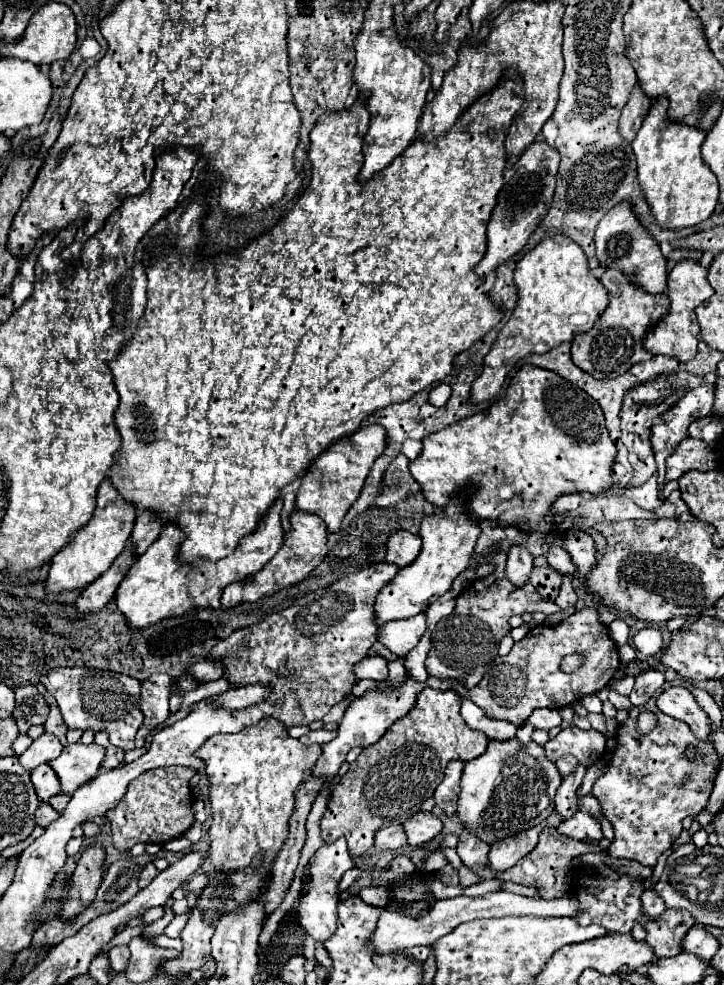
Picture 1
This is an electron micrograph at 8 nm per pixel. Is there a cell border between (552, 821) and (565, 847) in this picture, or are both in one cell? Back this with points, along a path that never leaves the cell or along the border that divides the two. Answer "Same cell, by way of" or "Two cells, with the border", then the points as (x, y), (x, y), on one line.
Two cells, with the border (489, 866), (493, 874), (502, 874), (509, 871), (520, 859), (526, 857), (536, 847), (540, 833), (545, 828), (558, 828)

